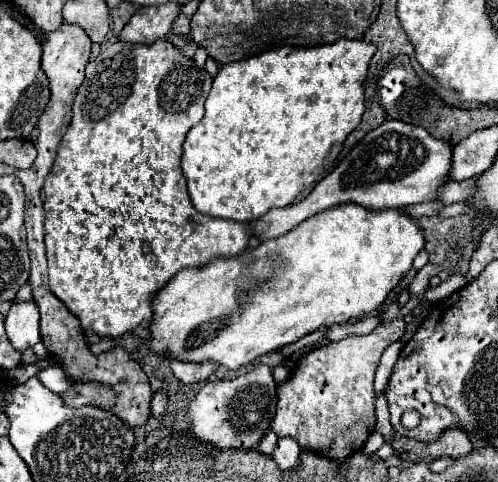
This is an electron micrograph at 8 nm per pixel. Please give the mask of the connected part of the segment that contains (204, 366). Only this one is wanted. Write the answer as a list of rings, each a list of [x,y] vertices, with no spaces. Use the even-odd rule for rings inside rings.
[[[172,360],[172,370],[176,374],[178,380],[182,380],[184,384],[196,384],[206,380],[212,372],[214,372],[214,364],[212,362],[182,362],[182,360]]]

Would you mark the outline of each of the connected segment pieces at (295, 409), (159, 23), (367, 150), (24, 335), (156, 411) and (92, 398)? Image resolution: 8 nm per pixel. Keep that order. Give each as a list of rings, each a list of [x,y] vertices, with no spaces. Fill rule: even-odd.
[[[404,318],[382,320],[366,336],[348,336],[304,354],[290,378],[278,386],[276,416],[270,424],[276,436],[292,436],[302,450],[326,456],[334,464],[362,450],[376,424],[374,372],[384,348],[400,340],[404,330]]]
[[[160,4],[160,6],[142,6],[130,22],[122,28],[118,40],[122,42],[140,42],[140,44],[152,44],[158,38],[164,38],[174,18],[178,16],[180,6],[178,4]]]
[[[386,120],[376,130],[368,132],[364,136],[364,142],[360,140],[360,144],[356,144],[352,152],[344,160],[340,160],[340,164],[324,180],[320,180],[302,202],[270,210],[262,218],[250,222],[248,228],[258,240],[270,240],[290,232],[306,218],[344,202],[356,202],[370,210],[430,202],[438,198],[436,190],[440,190],[450,180],[450,166],[452,146],[448,142],[434,138],[420,126],[400,120]]]
[[[14,302],[8,316],[6,316],[6,334],[12,346],[18,352],[24,352],[32,348],[36,342],[40,342],[40,328],[38,328],[38,308],[34,302]]]
[[[166,390],[154,392],[154,398],[152,398],[152,414],[154,414],[158,420],[164,416],[166,404],[168,404],[168,394],[166,394]]]
[[[92,382],[70,386],[70,390],[66,390],[60,398],[70,408],[80,408],[80,406],[86,406],[86,404],[106,408],[106,406],[114,404],[114,392],[100,386],[100,384],[92,384]]]

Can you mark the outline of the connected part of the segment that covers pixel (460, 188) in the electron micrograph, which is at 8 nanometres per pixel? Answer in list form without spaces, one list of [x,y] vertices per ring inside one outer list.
[[[472,176],[472,178],[466,178],[462,182],[450,182],[442,188],[440,192],[440,200],[446,202],[446,204],[454,204],[454,202],[462,202],[466,200],[468,196],[472,196],[474,188],[476,188],[476,178],[478,176]]]

